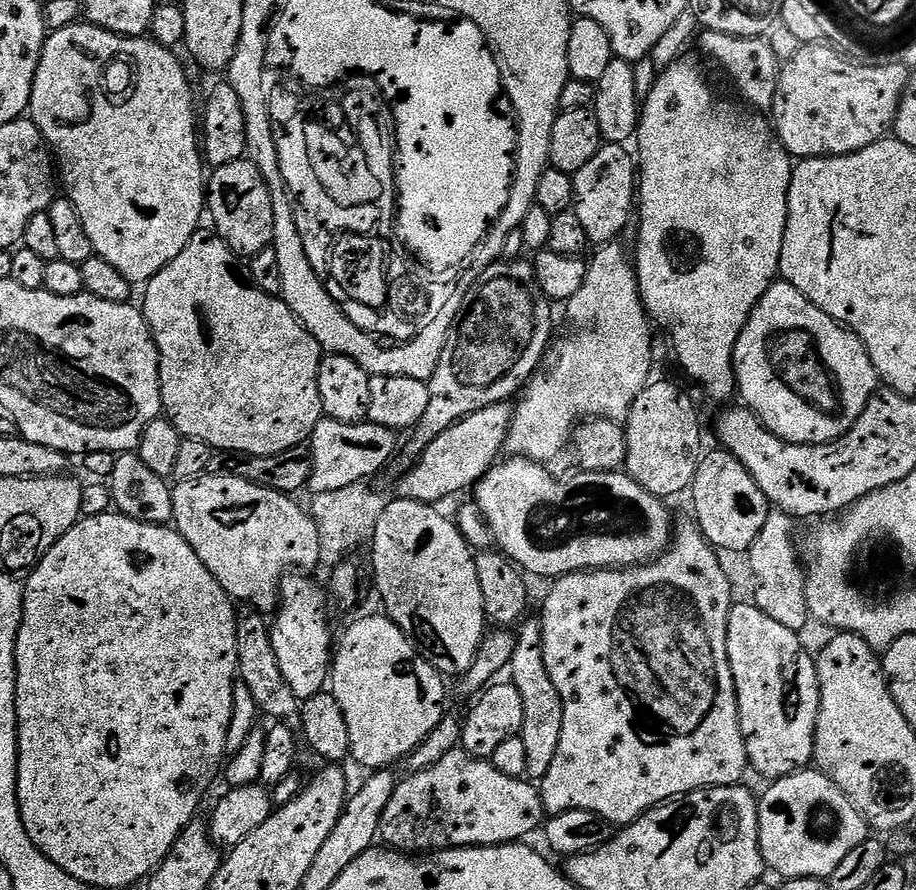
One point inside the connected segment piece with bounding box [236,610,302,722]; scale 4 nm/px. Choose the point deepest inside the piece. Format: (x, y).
(259, 671)

